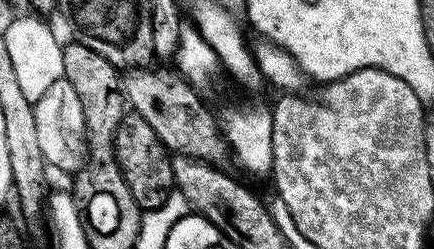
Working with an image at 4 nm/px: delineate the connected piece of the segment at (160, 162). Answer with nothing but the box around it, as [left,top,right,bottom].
[112,111,176,211]

